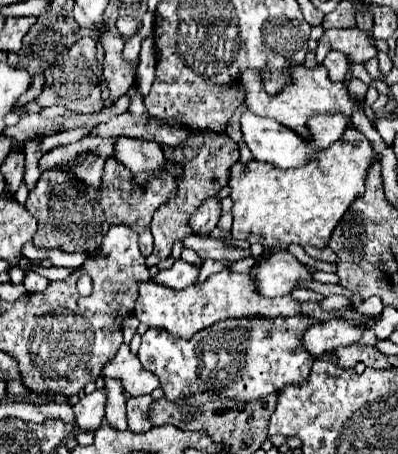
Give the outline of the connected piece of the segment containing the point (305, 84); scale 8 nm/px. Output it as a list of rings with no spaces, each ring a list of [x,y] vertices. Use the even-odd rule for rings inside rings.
[[[293,67],[291,71],[293,75],[293,85],[287,85],[279,95],[269,97],[263,91],[263,83],[261,83],[261,73],[247,69],[241,73],[241,87],[245,87],[245,105],[249,107],[251,113],[259,115],[259,117],[275,117],[281,125],[289,127],[291,131],[299,133],[303,139],[311,139],[311,131],[309,131],[309,117],[317,115],[317,113],[343,113],[347,115],[347,121],[351,121],[351,113],[353,109],[359,105],[363,109],[363,103],[359,103],[357,99],[353,99],[345,87],[345,83],[335,83],[329,79],[325,67],[315,67],[315,69],[307,69],[307,67]]]

